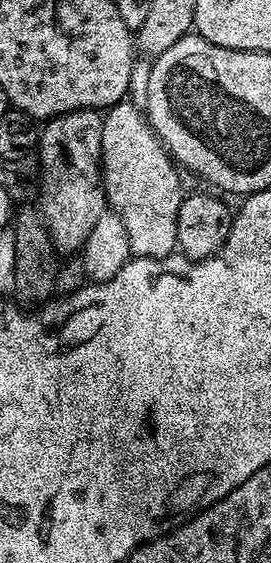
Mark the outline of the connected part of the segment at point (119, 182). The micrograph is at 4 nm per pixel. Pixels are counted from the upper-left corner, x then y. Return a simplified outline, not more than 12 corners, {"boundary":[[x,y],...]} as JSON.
{"boundary":[[142,108],[101,121],[101,181],[129,250],[178,250],[178,164]]}

